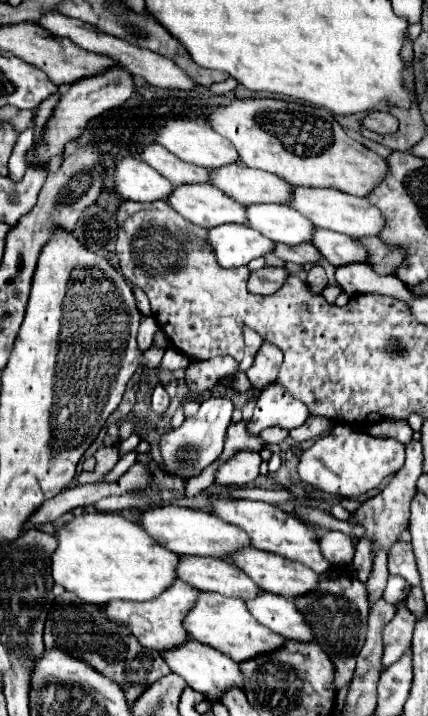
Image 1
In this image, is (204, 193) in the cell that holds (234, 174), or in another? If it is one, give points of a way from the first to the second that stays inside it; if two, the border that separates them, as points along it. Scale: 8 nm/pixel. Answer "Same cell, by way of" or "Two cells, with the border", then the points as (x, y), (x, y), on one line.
Two cells, with the border (209, 183), (212, 183), (216, 188), (219, 188), (222, 192), (225, 192), (228, 196), (231, 196), (234, 200), (247, 207)

